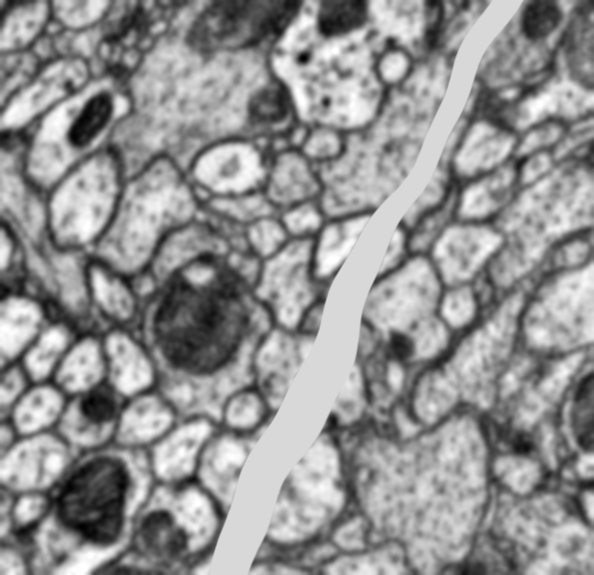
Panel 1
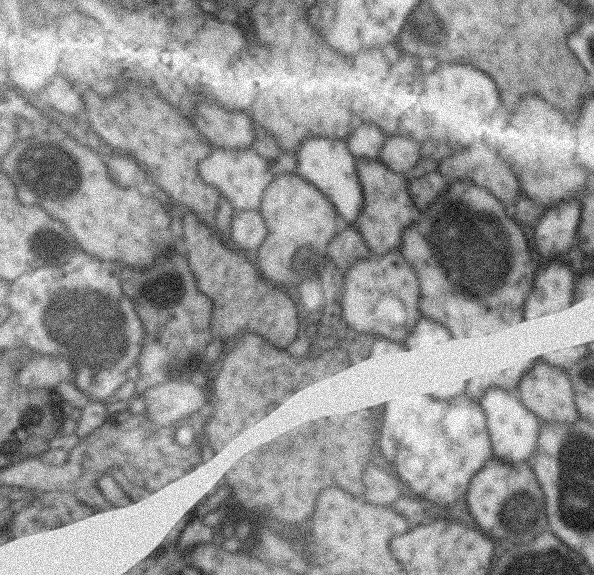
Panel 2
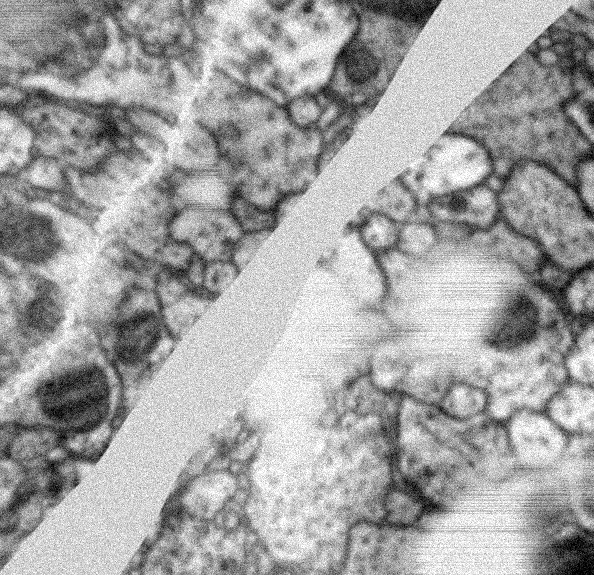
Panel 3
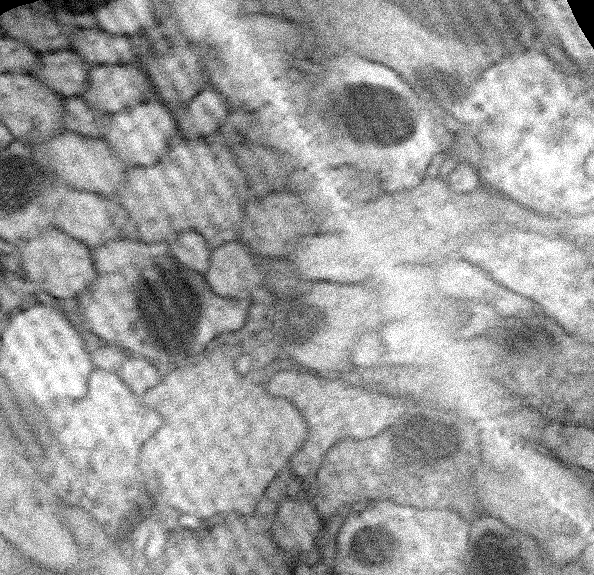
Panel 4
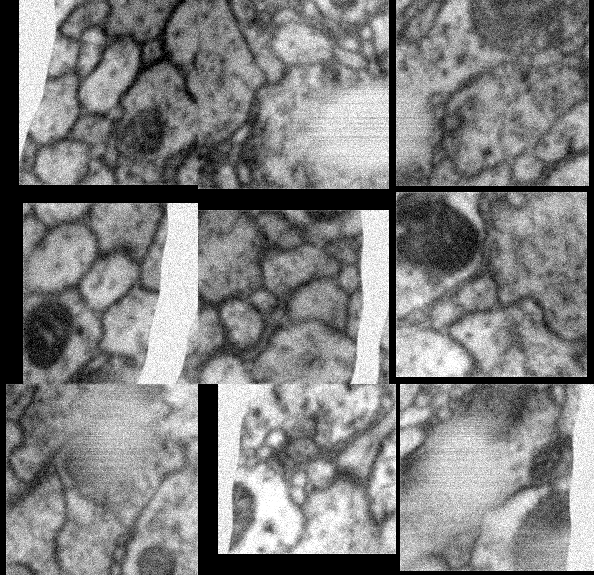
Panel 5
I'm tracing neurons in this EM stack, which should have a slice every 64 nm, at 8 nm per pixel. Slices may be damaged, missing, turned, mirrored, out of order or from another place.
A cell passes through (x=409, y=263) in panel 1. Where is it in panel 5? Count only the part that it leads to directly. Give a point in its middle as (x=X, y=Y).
(x=160, y=120)

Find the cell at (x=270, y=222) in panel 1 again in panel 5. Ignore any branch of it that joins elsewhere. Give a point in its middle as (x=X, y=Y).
(x=62, y=56)

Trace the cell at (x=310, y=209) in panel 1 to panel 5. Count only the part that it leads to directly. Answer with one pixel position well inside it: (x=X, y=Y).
(x=93, y=43)

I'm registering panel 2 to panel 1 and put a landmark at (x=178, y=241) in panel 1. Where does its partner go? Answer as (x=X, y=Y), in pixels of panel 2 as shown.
(x=489, y=157)

